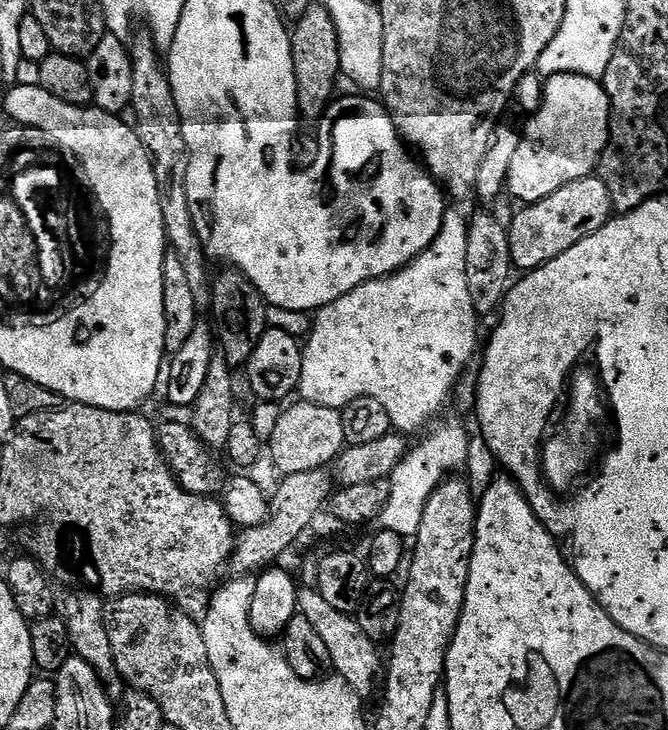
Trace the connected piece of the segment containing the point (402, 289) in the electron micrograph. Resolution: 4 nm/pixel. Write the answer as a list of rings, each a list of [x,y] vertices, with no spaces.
[[[445,211],[442,230],[438,230],[438,238],[434,238],[434,242],[430,242],[430,246],[426,250],[422,250],[422,254],[415,256],[406,267],[377,280],[366,281],[362,286],[350,290],[350,294],[330,302],[325,308],[319,309],[315,313],[314,319],[316,321],[312,324],[312,333],[309,334],[308,341],[305,339],[302,344],[304,353],[302,354],[302,378],[300,379],[298,396],[303,403],[342,410],[347,404],[363,396],[378,398],[378,402],[382,402],[382,406],[386,406],[386,414],[390,414],[393,429],[400,434],[422,431],[447,404],[450,404],[456,383],[460,381],[464,369],[473,363],[472,355],[475,352],[477,355],[478,352],[478,344],[476,348],[478,317],[474,310],[474,302],[470,302],[470,289],[466,286],[466,246],[468,245],[469,223],[467,215],[464,217],[460,212]]]

